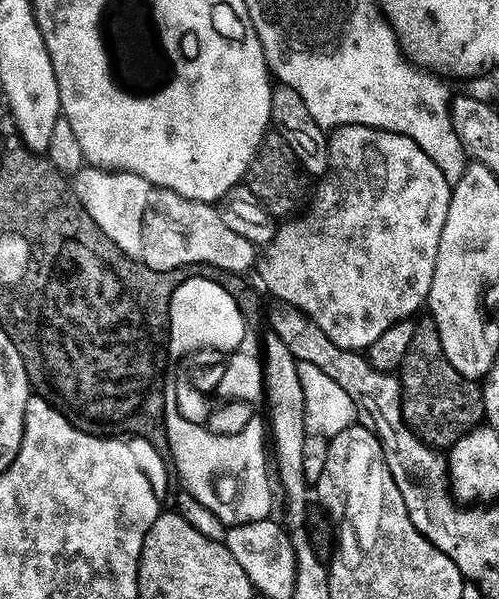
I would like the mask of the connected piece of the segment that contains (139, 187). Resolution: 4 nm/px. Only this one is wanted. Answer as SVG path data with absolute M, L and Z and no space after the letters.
M84 166L74 176L74 191L78 202L94 218L98 230L110 238L127 256L139 257L144 251L144 215L148 198L154 191L152 185L138 174L106 172L102 168Z

